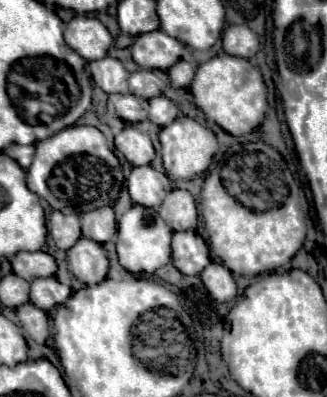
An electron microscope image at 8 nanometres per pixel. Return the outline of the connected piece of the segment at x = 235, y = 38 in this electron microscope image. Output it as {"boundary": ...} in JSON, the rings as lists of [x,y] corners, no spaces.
{"boundary":[[[230,25],[222,37],[224,51],[234,57],[252,57],[258,53],[258,35],[248,29],[248,25]]]}

